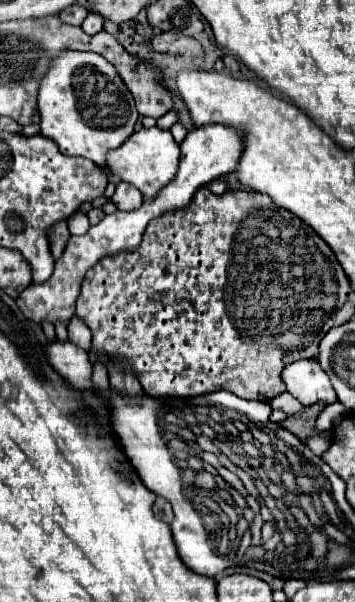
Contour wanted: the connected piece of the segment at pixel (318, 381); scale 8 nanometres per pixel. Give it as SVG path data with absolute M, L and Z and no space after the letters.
M300 359L284 367L282 379L290 395L294 395L302 405L314 403L336 403L338 397L328 375L322 371L316 359Z

